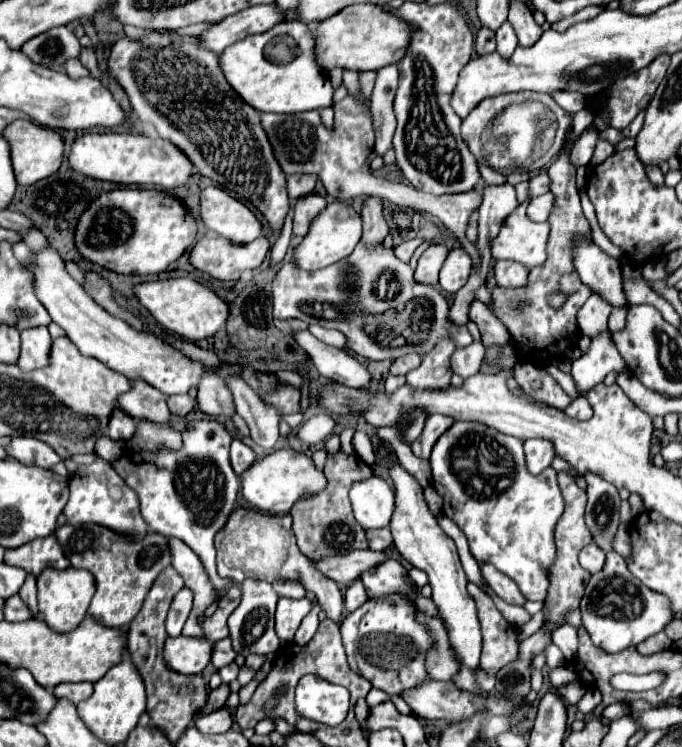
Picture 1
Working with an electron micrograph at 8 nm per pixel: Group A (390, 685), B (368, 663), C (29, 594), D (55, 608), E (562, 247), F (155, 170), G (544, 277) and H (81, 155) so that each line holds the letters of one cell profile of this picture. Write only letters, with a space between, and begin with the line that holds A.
A B
C
D
E G
F H

